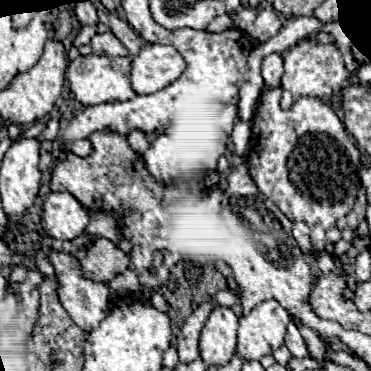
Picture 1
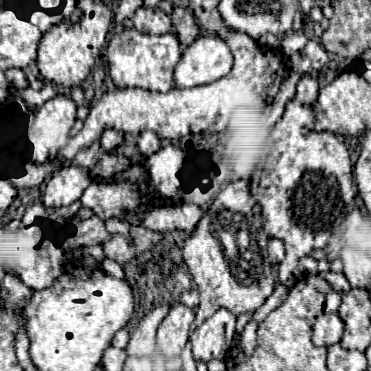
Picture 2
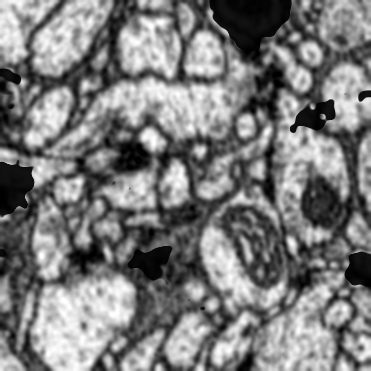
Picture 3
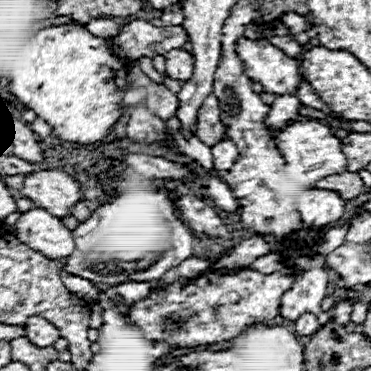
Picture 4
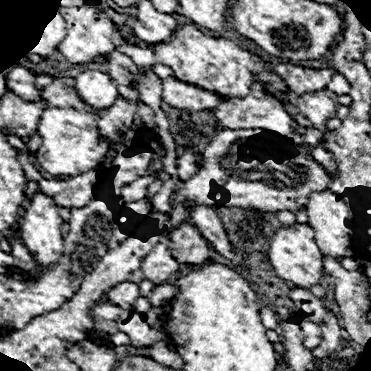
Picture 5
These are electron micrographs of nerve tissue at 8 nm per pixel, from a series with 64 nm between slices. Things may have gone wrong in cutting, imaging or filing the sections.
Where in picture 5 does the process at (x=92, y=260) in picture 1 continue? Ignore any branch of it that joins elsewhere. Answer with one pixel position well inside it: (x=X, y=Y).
(x=188, y=245)

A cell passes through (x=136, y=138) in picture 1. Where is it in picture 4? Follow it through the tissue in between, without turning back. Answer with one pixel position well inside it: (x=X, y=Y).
(x=224, y=153)

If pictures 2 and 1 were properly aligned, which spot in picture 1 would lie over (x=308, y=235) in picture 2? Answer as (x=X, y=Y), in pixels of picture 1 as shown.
(x=326, y=203)

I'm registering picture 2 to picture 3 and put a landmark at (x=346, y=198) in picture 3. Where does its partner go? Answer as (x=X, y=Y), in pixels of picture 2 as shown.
(x=342, y=189)

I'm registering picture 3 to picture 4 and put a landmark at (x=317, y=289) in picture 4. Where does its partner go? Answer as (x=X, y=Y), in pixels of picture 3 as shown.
(x=285, y=50)

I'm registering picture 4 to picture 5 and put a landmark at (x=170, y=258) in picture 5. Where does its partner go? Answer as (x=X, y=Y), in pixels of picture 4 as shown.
(x=156, y=117)

